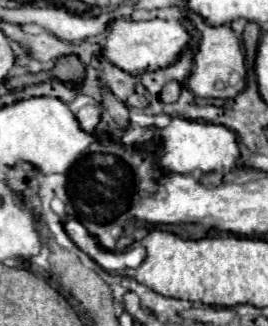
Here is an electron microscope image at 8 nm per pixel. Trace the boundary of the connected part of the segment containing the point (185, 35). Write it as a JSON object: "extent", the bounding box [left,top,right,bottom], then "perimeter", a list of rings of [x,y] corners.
{"extent":[103,18,191,74],"perimeter":[[[115,18],[109,24],[109,32],[105,36],[103,56],[121,70],[127,70],[127,74],[143,74],[143,70],[161,70],[163,66],[171,66],[175,58],[181,56],[181,52],[189,46],[191,34],[185,30],[181,20],[127,20],[127,18]]]}

